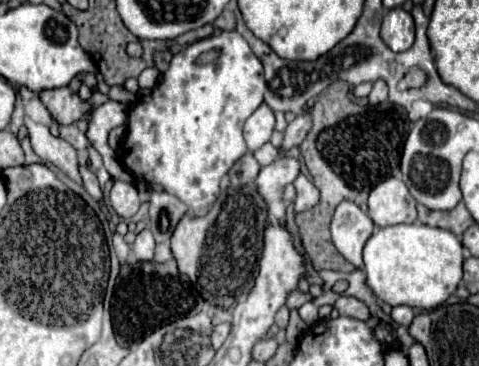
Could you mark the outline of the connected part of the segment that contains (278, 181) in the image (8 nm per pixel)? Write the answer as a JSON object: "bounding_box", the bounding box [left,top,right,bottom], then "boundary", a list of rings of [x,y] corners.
{"bounding_box":[257,158,301,224],"boundary":[[[297,158],[275,160],[269,166],[263,166],[257,176],[257,186],[261,196],[269,202],[269,216],[283,224],[285,220],[285,204],[281,202],[281,190],[287,184],[293,184],[301,172],[301,164]]]}

